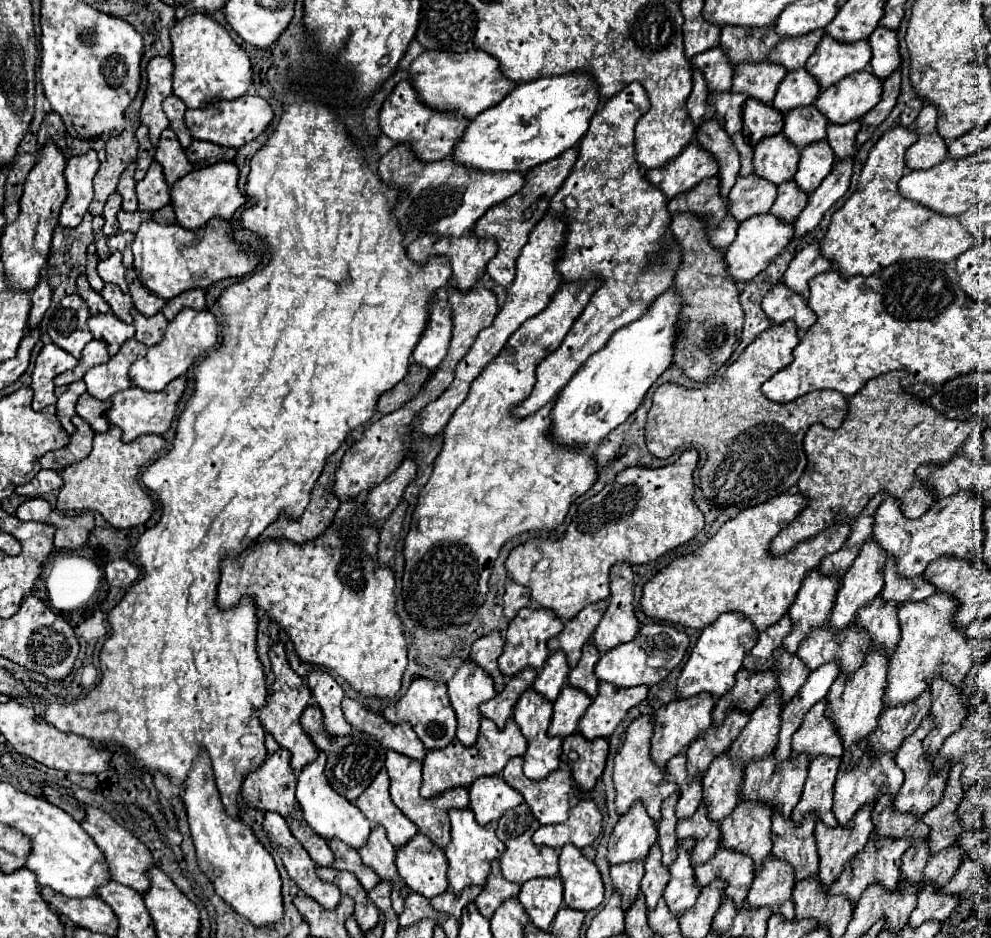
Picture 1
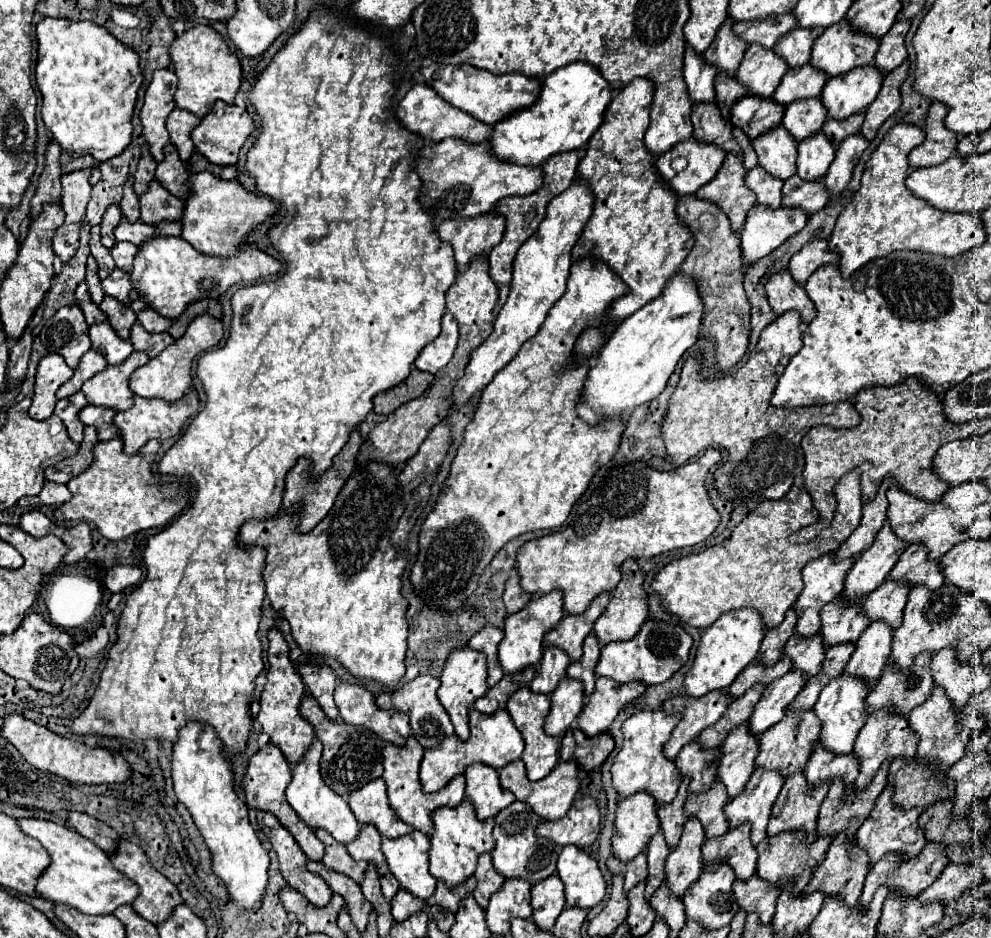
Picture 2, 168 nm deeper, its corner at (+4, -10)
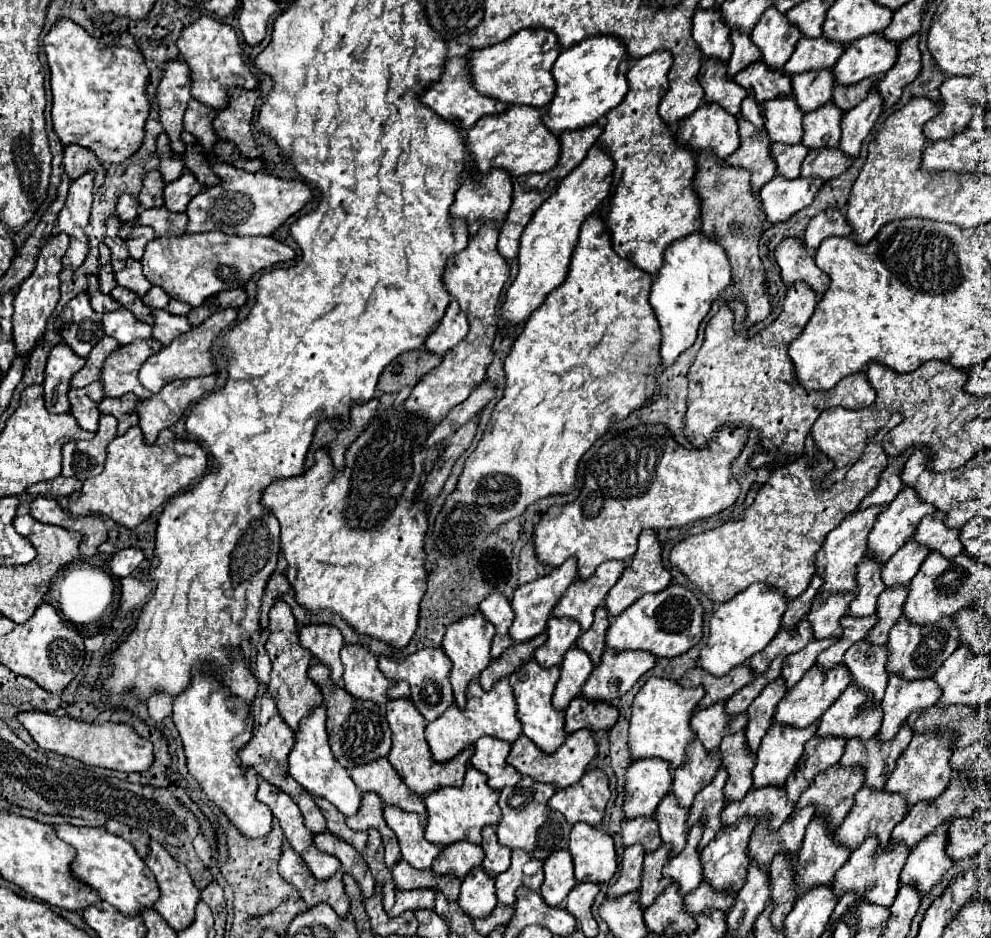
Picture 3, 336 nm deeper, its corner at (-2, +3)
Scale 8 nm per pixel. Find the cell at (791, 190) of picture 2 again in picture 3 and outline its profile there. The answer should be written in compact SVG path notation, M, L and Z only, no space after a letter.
M836 147L836 149L820 149L810 151L802 163L802 177L820 177L822 181L836 179L842 175L852 161Z

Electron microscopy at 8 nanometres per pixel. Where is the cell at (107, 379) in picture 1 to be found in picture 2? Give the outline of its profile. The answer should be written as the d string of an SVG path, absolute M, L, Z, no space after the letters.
M132 352L126 362L120 366L108 366L104 372L98 372L90 380L84 382L82 392L86 394L88 402L94 406L106 406L106 408L118 408L128 410L132 408L132 390L128 388L130 374L144 366L148 362L146 352Z

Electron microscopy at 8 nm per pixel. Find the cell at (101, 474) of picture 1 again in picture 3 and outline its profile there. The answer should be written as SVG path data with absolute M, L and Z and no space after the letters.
M130 427L122 437L116 437L108 445L108 459L104 471L84 481L78 493L68 497L68 509L74 517L86 513L102 513L122 527L140 525L154 509L168 503L176 493L186 491L192 481L200 479L206 471L208 457L194 441L176 439L170 429L162 429L154 445L146 445L142 431Z

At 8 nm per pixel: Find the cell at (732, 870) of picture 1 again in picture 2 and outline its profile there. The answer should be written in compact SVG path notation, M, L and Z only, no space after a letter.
M750 824L730 828L718 838L708 838L702 846L702 854L706 864L726 860L734 868L736 878L748 878L756 872L758 852L750 840Z

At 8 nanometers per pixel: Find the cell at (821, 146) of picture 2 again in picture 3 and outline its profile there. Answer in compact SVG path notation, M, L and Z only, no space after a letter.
M834 103L810 111L804 115L804 137L802 143L808 149L838 147L840 143L840 119L842 111Z

